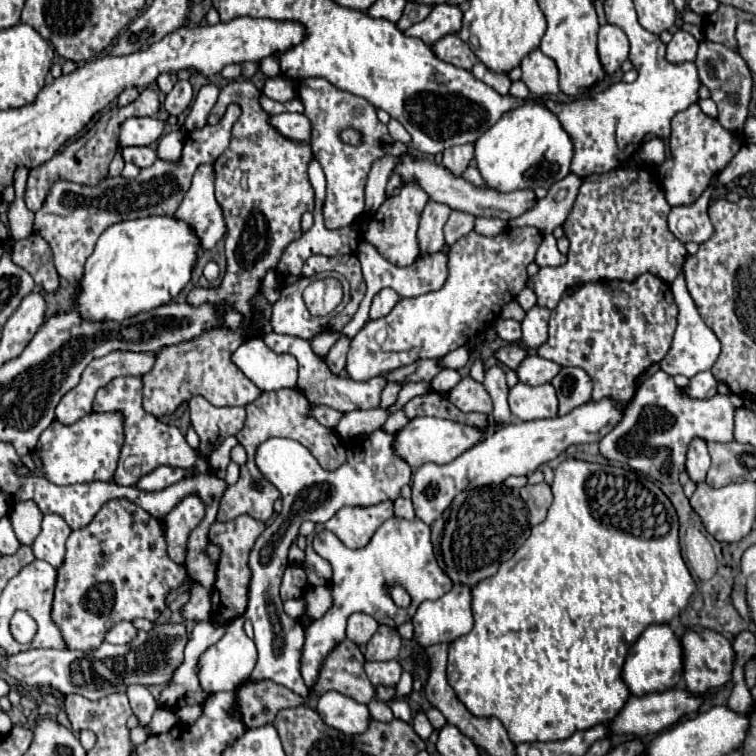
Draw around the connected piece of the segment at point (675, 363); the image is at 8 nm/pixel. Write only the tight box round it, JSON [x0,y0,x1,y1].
[659,279,721,377]

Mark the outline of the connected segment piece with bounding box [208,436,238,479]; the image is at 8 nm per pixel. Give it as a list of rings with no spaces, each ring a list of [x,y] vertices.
[[[235,436],[227,437],[209,457],[209,465],[213,472],[221,479],[225,478],[225,471],[230,460],[230,450],[238,444]]]

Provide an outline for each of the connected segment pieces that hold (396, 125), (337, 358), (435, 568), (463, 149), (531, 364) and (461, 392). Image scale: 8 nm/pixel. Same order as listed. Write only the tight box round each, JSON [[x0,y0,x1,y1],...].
[[389,119,411,143],[325,339,349,375],[301,517,453,689],[443,143,473,175],[517,355,563,385],[449,377,493,415]]

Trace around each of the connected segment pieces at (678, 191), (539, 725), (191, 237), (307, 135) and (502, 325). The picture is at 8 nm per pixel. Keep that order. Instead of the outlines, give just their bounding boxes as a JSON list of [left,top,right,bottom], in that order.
[[661,105,745,205],[447,459,695,743],[77,215,201,321],[269,113,311,143],[495,319,521,343]]

